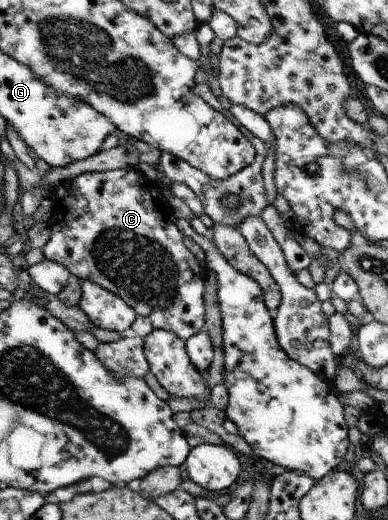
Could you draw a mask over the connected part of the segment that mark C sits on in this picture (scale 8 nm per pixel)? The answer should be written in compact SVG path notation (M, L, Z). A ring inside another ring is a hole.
M135 168L93 171L59 182L51 198L54 202L50 220L52 233L43 247L46 259L62 264L83 281L94 282L119 295L139 315L149 317L155 329L174 332L184 340L203 331L203 268L186 246L167 194L157 180L147 178Z

